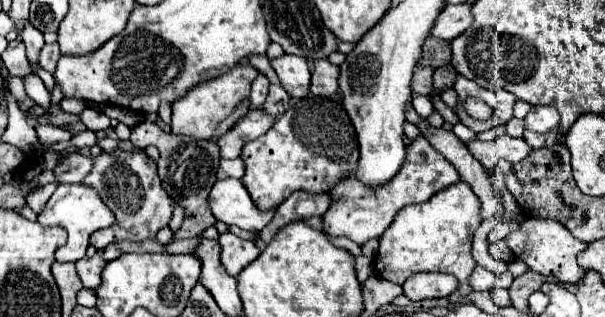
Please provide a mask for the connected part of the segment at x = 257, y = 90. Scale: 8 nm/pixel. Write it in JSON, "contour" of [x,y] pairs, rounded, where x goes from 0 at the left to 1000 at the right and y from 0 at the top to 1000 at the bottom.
{"contour":[[[426,240],[423,252],[420,252],[420,265],[417,265],[417,297],[413,297],[413,328],[417,328],[417,341],[433,341],[436,334],[436,322],[440,322],[440,303],[443,303],[443,252],[440,252],[440,240]]]}

